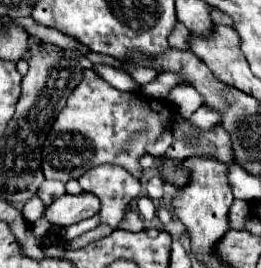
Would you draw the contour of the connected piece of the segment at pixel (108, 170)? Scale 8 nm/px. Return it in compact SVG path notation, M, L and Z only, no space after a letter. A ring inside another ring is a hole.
M102 164L78 178L80 186L100 198L100 223L118 228L124 208L140 194L142 184L128 170L114 164Z

